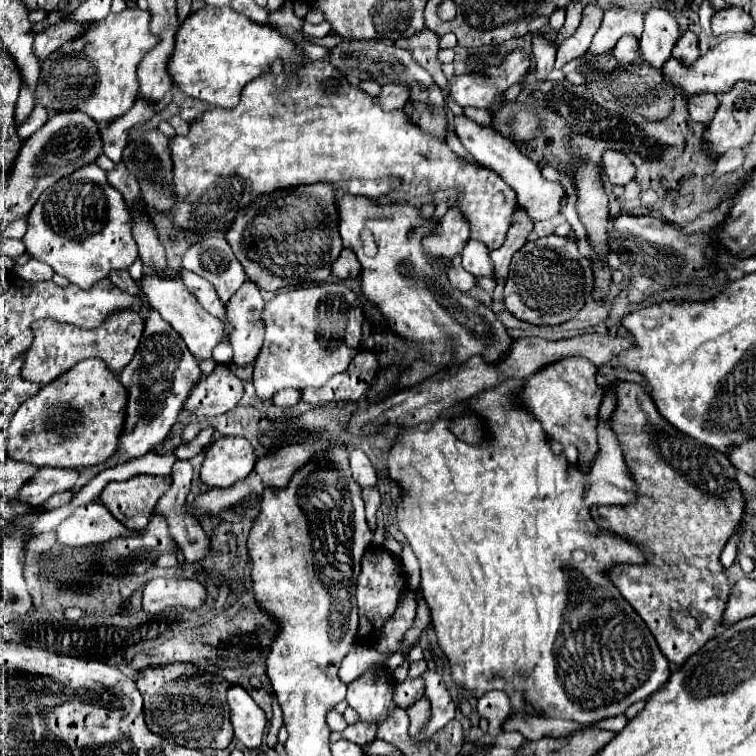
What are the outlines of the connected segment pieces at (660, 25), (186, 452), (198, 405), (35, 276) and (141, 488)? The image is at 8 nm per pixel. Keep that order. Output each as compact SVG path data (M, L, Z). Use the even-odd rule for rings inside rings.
M651 7L645 13L645 31L639 41L643 61L653 69L661 69L671 57L671 49L679 35L681 31L675 17L665 9Z
M211 425L205 427L205 429L201 429L201 433L199 433L193 441L181 443L181 445L175 449L175 457L177 457L177 459L191 459L191 457L195 457L197 453L201 453L201 451L211 443L213 433L215 433L215 427L211 427Z
M223 365L215 367L211 375L203 375L193 387L189 399L185 401L185 411L215 417L233 409L243 395L243 383Z
M29 259L29 263L25 265L15 265L15 273L29 281L47 281L53 277L53 269L47 263L35 259Z
M135 475L127 481L111 481L103 493L101 503L109 513L125 523L131 531L141 531L147 527L149 517L157 499L169 489L171 477L153 477L153 475Z

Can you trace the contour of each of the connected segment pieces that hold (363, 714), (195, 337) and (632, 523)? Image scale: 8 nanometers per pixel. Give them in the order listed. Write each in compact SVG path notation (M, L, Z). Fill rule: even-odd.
M383 665L369 667L359 679L347 687L347 703L359 713L361 721L381 723L397 707L393 701L393 685L385 679Z
M155 273L153 275L143 275L141 277L141 289L149 301L149 305L159 311L159 315L171 323L171 327L181 335L181 339L187 343L191 355L195 359L211 359L213 355L213 347L219 345L225 339L223 333L223 321L219 319L209 319L213 317L211 313L207 313L195 299L193 295L183 287L181 281L177 279L159 279Z
M621 381L615 387L617 411L613 415L611 427L621 443L625 461L639 491L635 503L625 507L593 507L591 515L601 529L617 533L631 543L639 543L639 547L645 551L647 565L619 565L613 569L609 579L617 583L621 595L647 623L663 655L671 663L683 665L689 655L695 655L707 643L707 639L715 637L715 631L723 623L731 585L719 557L743 519L747 499L741 485L737 483L737 469L729 463L727 455L691 439L689 435L665 423L665 419L657 413L651 397L639 383Z

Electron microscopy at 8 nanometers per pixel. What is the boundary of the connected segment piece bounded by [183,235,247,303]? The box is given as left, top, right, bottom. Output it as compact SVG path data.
M223 235L191 245L183 255L183 269L209 279L223 303L227 303L247 279L241 263L235 259Z

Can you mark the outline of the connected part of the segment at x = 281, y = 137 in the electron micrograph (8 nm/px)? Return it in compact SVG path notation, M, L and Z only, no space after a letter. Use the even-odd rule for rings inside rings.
M275 61L271 65L271 71L267 75L261 75L257 77L255 81L251 81L243 91L241 91L241 103L233 109L211 109L207 111L201 119L193 121L191 127L189 127L189 133L187 135L175 135L171 141L169 141L169 149L171 149L171 159L173 159L173 199L175 199L175 205L167 211L167 217L171 219L171 223L179 229L185 229L185 231L193 231L195 235L213 235L217 231L227 231L229 229L229 223L233 223L237 211L245 209L255 197L259 195L265 195L265 193L271 193L271 191L277 191L277 189L285 189L285 187L295 187L295 185L311 185L311 183L329 183L333 187L341 187L345 185L347 181L351 179L381 179L381 177L401 177L403 179L403 185L399 187L399 193L397 193L397 199L407 199L407 197L417 197L417 195L427 195L427 193L437 193L441 189L458 188L460 190L459 199L457 203L461 203L463 207L463 213L471 225L471 239L475 241L483 241L491 251L493 249L499 249L505 241L505 233L511 225L511 215L513 211L517 209L517 197L515 197L515 191L503 183L501 177L497 177L497 173L481 167L481 165L471 165L463 159L459 159L449 147L445 141L439 141L437 137L429 135L429 133L423 133L419 127L415 127L409 117L397 109L397 111L383 111L375 101L373 97L365 95L363 91L359 91L357 87L351 87L345 77L339 73L339 69L335 69L331 63L305 63L305 67L299 69L297 77L293 79L293 83L289 85L287 91L283 93L277 93L275 91L275 77L277 73L281 73L281 63Z

